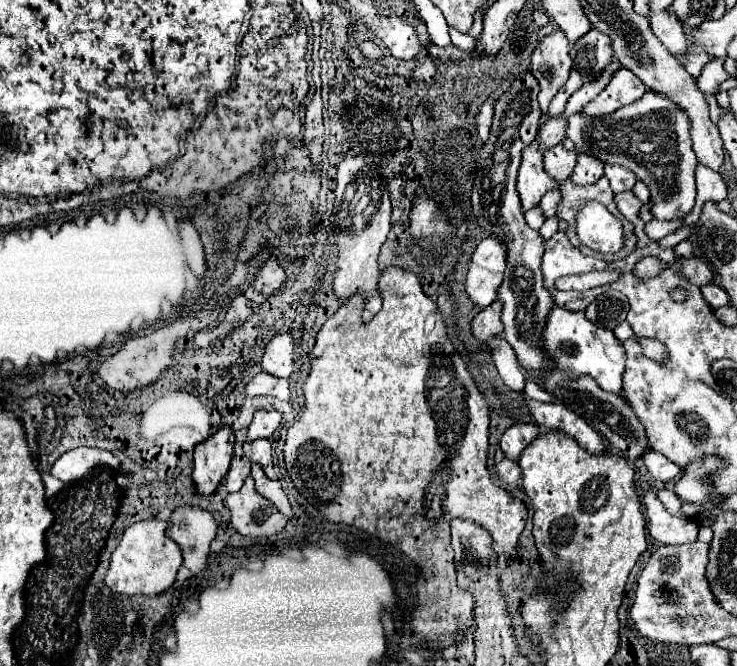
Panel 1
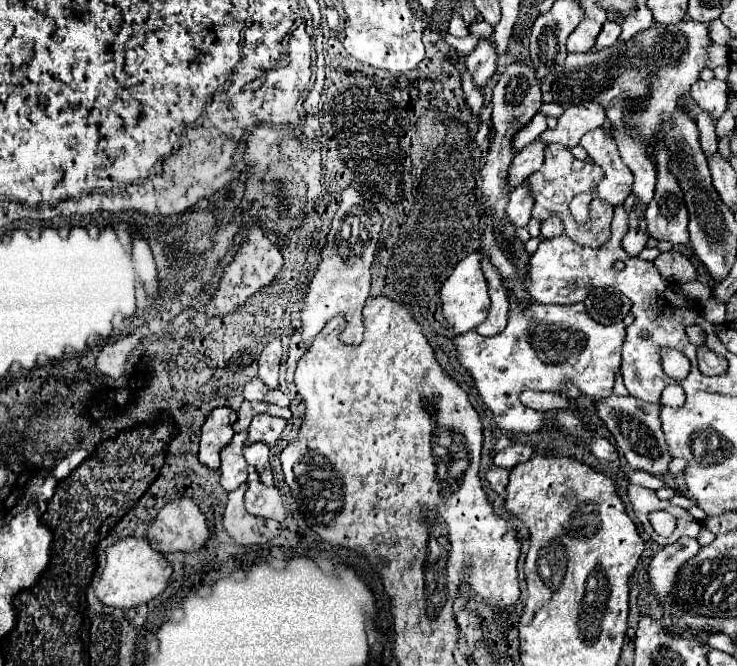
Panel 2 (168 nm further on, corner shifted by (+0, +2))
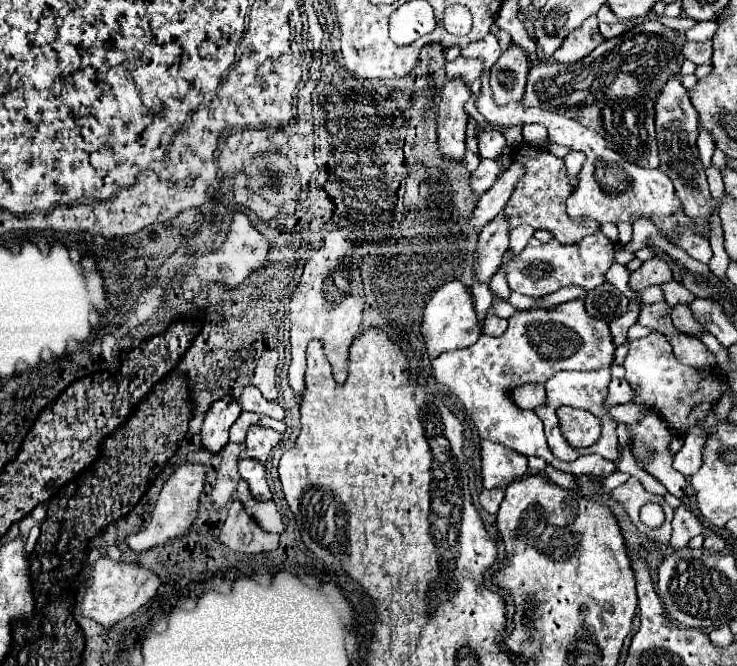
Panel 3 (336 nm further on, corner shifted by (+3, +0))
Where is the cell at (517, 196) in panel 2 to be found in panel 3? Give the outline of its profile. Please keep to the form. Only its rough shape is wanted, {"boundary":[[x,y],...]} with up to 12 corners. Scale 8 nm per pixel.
{"boundary":[[496,216],[476,242],[476,280],[488,282],[508,250],[508,220]]}

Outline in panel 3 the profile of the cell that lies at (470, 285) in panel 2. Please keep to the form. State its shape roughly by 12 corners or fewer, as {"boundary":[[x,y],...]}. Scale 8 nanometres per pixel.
{"boundary":[[460,280],[424,308],[430,360],[480,338],[472,296]]}

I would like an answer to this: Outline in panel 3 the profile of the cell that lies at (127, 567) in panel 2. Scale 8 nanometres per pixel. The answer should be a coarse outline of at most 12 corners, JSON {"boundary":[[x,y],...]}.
{"boundary":[[100,556],[82,614],[114,626],[144,606],[160,580]]}

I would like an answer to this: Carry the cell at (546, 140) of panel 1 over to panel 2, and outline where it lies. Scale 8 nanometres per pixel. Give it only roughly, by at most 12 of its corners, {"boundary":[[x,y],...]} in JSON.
{"boundary":[[527,144],[509,168],[511,188],[539,170],[547,144]]}

